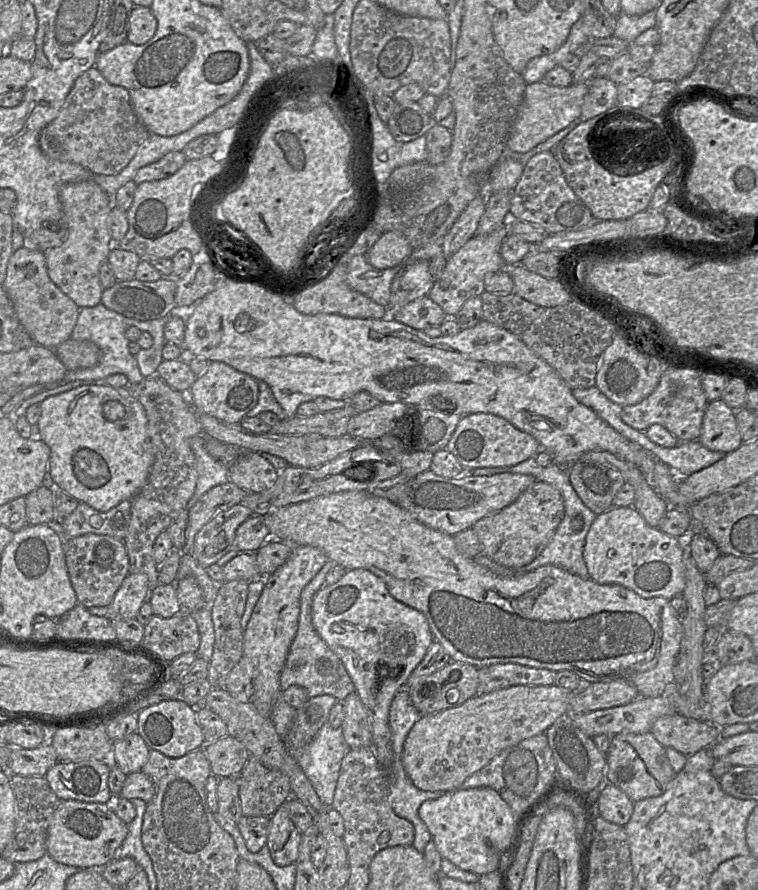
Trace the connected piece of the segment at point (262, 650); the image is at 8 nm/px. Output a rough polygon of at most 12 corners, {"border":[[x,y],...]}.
{"border":[[292,546],[244,630],[250,702],[270,717],[301,592],[327,560]]}

